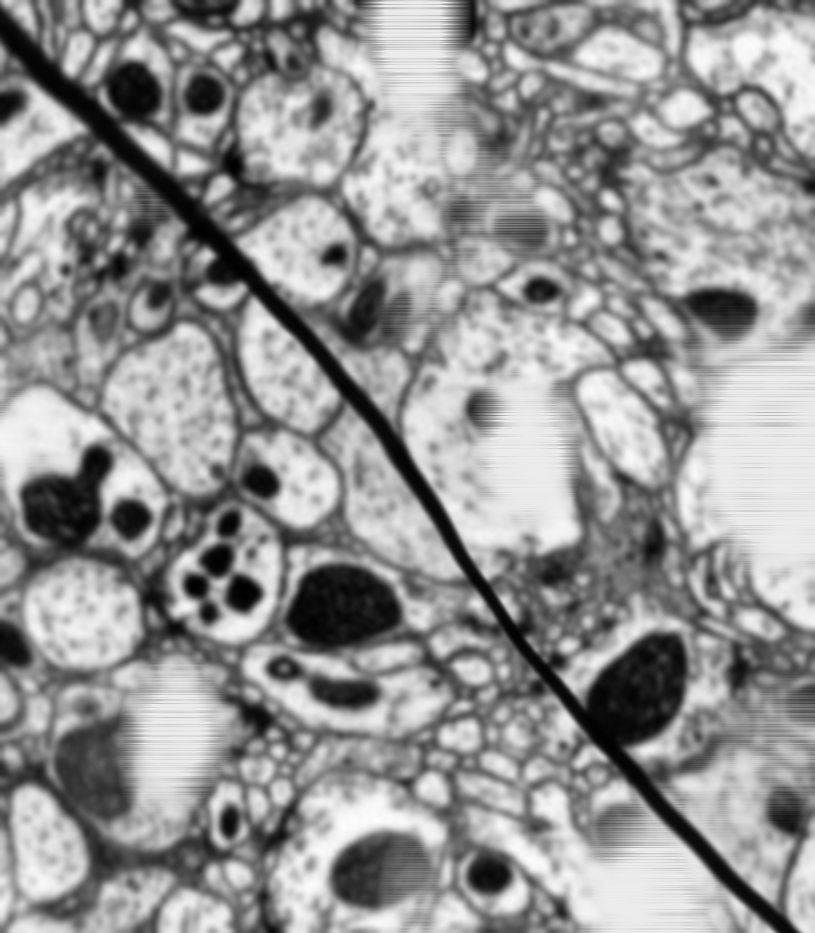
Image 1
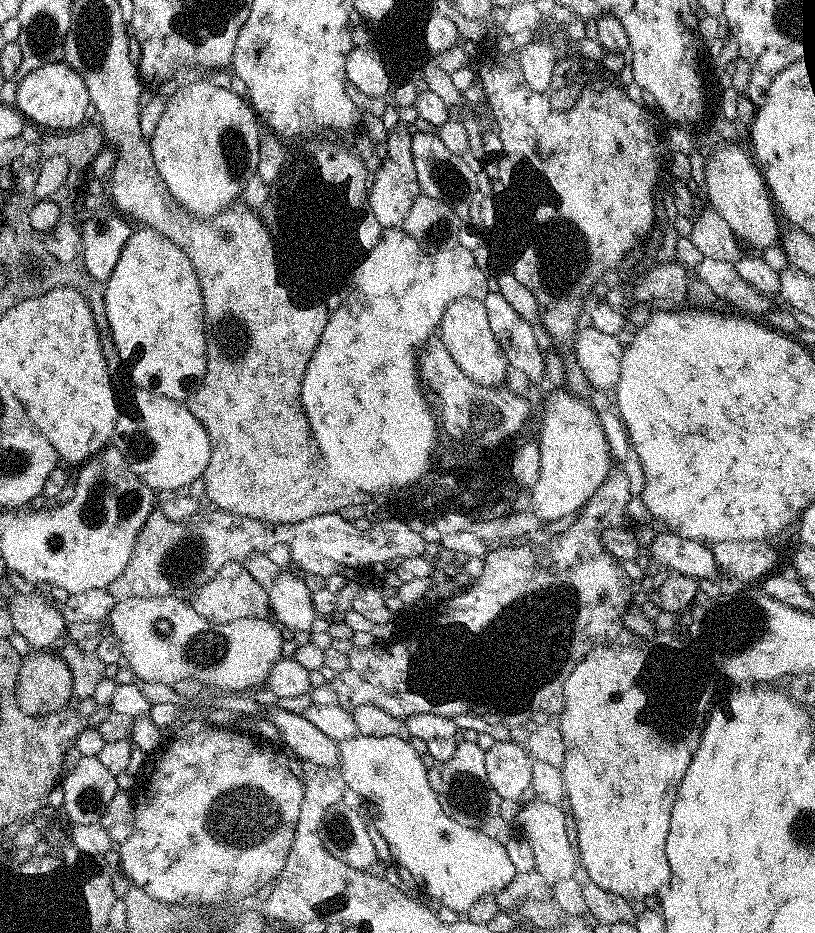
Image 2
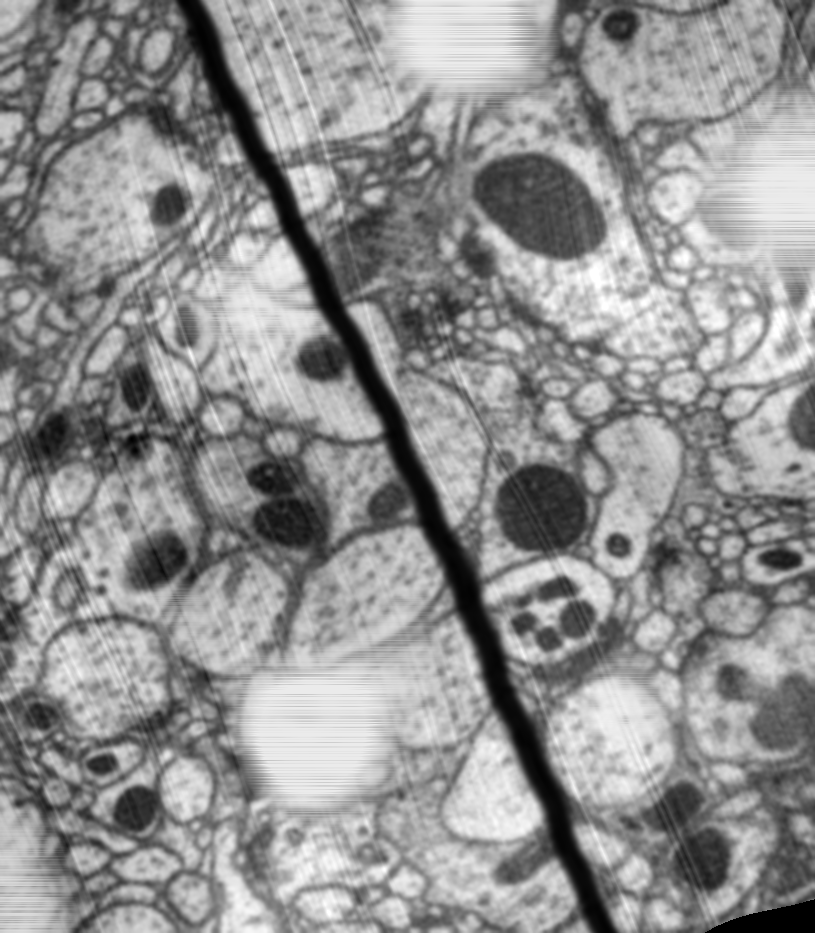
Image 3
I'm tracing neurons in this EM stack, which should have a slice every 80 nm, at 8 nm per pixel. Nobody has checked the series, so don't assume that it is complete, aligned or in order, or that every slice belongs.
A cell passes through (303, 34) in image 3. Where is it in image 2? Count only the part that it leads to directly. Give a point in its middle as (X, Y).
(745, 437)

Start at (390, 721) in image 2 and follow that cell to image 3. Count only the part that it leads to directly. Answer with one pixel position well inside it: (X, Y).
(706, 296)

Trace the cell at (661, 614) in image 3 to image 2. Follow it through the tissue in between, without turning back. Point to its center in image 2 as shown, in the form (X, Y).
(40, 623)

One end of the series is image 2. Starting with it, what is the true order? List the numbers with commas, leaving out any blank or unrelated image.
2, 1, 3

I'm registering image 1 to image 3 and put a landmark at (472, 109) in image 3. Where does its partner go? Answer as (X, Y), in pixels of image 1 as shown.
(731, 645)

